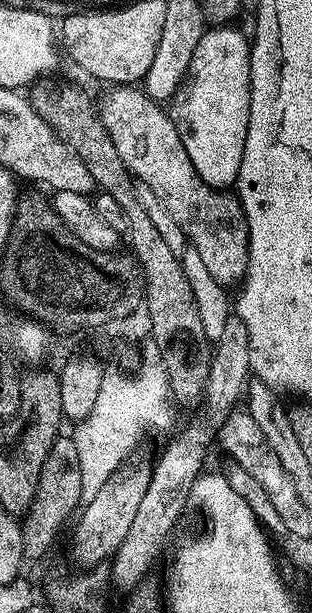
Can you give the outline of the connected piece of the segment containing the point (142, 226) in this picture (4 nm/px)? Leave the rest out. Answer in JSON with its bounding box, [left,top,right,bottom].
[31,81,212,408]

